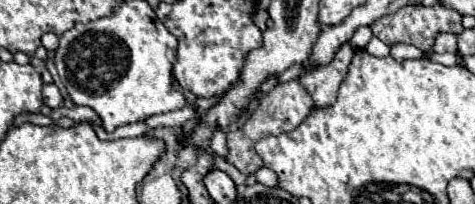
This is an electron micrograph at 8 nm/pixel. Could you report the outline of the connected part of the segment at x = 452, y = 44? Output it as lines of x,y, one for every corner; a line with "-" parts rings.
441,33
433,45
435,53
457,53
457,35
453,33

